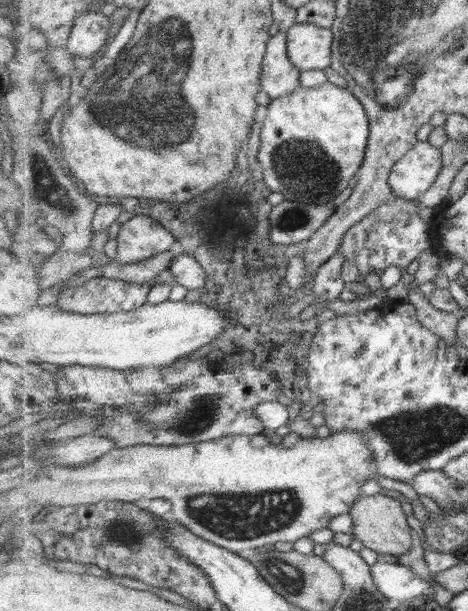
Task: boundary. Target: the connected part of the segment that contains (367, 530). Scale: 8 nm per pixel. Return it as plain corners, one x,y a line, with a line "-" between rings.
381,492
376,495
361,496
348,513
353,517
353,538
361,540
365,547
374,550
377,554
397,557
405,554
413,546
411,526
407,524
407,515
403,512
399,500

